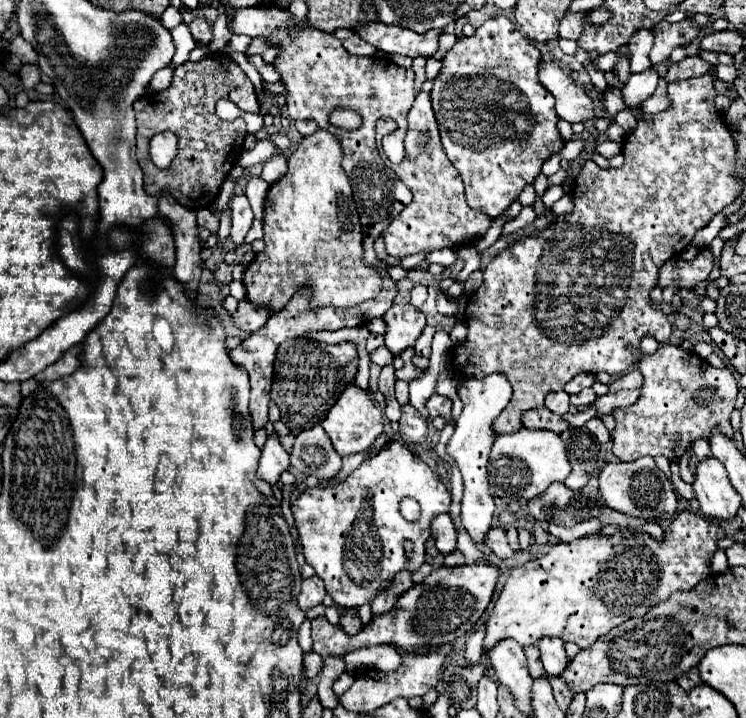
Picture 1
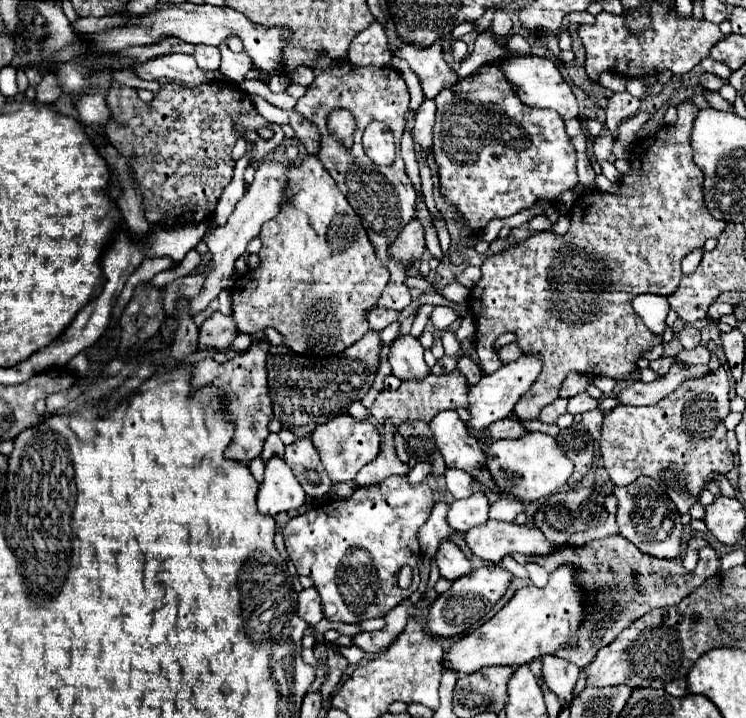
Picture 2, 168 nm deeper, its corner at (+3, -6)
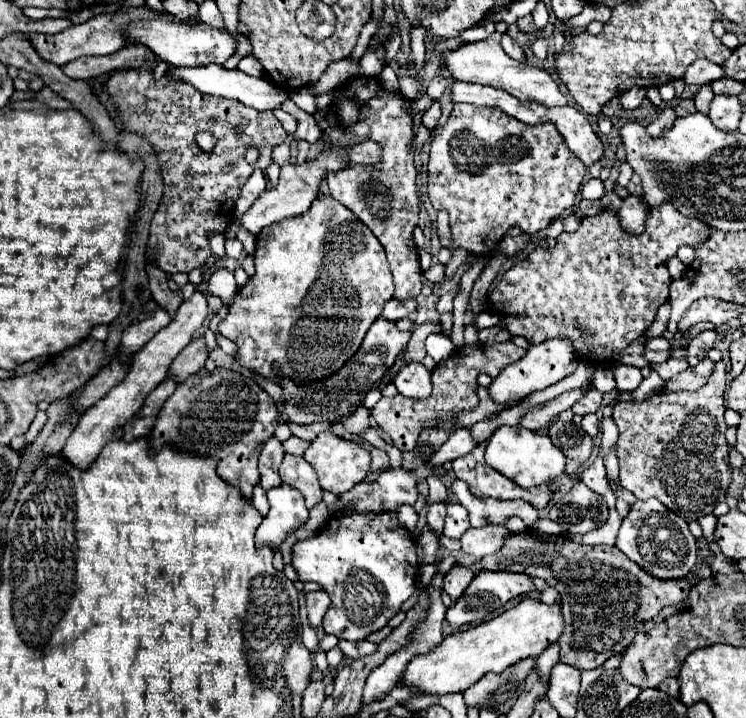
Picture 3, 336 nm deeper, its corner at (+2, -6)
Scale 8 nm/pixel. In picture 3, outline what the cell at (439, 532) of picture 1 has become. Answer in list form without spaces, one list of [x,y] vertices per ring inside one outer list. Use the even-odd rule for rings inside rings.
[[[455,563],[447,573],[445,573],[445,591],[449,593],[449,597],[453,601],[457,601],[457,597],[461,597],[461,593],[465,591],[465,587],[471,583],[471,579],[475,577],[473,571],[469,571],[469,567]]]

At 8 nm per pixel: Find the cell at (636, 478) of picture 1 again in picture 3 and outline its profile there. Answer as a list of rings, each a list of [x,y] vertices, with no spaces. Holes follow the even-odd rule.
[[[637,499],[631,505],[629,515],[623,519],[617,543],[615,543],[629,559],[635,559],[639,567],[645,567],[651,575],[659,579],[677,579],[687,575],[697,565],[697,541],[691,535],[687,521],[677,513],[667,509],[659,499]]]

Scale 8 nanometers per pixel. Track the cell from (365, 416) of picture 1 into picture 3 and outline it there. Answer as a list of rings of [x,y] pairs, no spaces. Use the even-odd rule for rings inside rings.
[[[333,423],[327,425],[327,429],[321,431],[315,437],[315,441],[309,445],[309,449],[305,451],[303,457],[317,471],[321,487],[325,491],[331,491],[331,493],[337,493],[337,495],[341,495],[341,493],[353,489],[357,483],[361,483],[365,479],[367,471],[371,469],[371,451],[365,449],[365,447],[361,447],[355,441],[349,441],[349,439],[343,439],[343,437],[335,435],[333,433]]]

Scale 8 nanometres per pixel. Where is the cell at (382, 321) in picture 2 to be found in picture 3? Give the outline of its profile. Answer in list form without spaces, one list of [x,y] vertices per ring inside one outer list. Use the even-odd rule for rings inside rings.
[[[389,299],[383,307],[383,317],[387,321],[397,321],[397,319],[403,319],[403,317],[411,317],[415,307],[417,307],[415,299],[407,299],[407,303],[397,303],[397,299]]]

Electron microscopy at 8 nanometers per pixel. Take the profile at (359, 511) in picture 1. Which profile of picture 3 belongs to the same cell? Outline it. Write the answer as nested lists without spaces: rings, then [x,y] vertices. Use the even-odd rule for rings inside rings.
[[[397,509],[383,511],[383,513],[349,513],[347,517],[335,517],[323,531],[313,535],[311,539],[301,539],[293,545],[291,565],[297,571],[301,581],[315,581],[323,587],[323,591],[331,597],[331,607],[323,617],[325,633],[331,633],[339,639],[361,641],[369,633],[379,631],[395,617],[401,605],[413,595],[415,591],[415,577],[419,569],[417,559],[417,543],[413,541],[411,533],[401,525],[397,519]]]

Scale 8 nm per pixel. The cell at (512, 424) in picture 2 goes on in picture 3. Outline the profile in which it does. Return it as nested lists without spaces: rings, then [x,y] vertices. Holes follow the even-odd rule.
[[[461,427],[455,433],[451,433],[451,437],[447,439],[447,443],[431,457],[433,465],[445,465],[461,455],[467,455],[471,449],[475,449],[481,441],[473,439],[471,429],[469,427]]]

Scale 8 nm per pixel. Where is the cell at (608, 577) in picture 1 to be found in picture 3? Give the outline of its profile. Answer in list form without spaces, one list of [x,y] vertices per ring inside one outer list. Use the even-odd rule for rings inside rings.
[[[523,599],[519,605],[501,613],[499,617],[481,623],[479,627],[449,635],[433,651],[413,657],[403,675],[403,685],[413,685],[431,695],[461,693],[469,685],[477,683],[485,673],[503,673],[521,659],[539,657],[549,645],[557,643],[563,629],[565,621],[561,601],[547,605],[539,599]]]

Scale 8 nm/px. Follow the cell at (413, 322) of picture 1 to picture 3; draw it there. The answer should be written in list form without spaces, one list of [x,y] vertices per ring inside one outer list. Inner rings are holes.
[[[405,363],[393,383],[401,395],[423,399],[431,393],[431,371],[423,363]]]

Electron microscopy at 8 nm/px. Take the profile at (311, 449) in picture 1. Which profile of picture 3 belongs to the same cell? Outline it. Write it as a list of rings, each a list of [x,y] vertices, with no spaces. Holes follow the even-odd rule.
[[[287,453],[281,461],[279,475],[281,475],[281,481],[297,487],[305,495],[305,503],[309,509],[323,499],[323,489],[319,485],[317,473],[307,463],[305,457],[297,457],[297,455]]]

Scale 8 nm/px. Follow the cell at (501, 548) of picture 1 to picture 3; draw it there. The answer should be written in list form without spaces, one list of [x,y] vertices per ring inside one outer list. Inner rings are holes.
[[[487,525],[481,529],[471,527],[461,535],[461,549],[479,561],[485,555],[497,553],[509,535],[511,531],[505,525]]]

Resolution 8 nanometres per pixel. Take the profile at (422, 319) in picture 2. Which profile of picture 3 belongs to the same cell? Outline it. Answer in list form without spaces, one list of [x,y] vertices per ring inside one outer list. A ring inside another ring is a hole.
[[[384,381],[384,386],[377,386],[376,388],[374,387],[369,392],[367,392],[367,395],[365,395],[365,399],[363,401],[363,405],[371,410],[379,401],[379,399],[381,399],[382,391],[388,384],[389,382]]]

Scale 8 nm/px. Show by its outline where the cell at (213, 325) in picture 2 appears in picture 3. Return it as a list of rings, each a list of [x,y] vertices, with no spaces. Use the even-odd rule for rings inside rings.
[[[199,337],[199,339],[193,339],[177,357],[175,361],[171,363],[171,369],[169,369],[169,375],[177,377],[179,383],[185,381],[189,375],[201,371],[205,367],[205,359],[207,359],[209,351],[207,351],[207,345],[205,345],[205,339]]]

